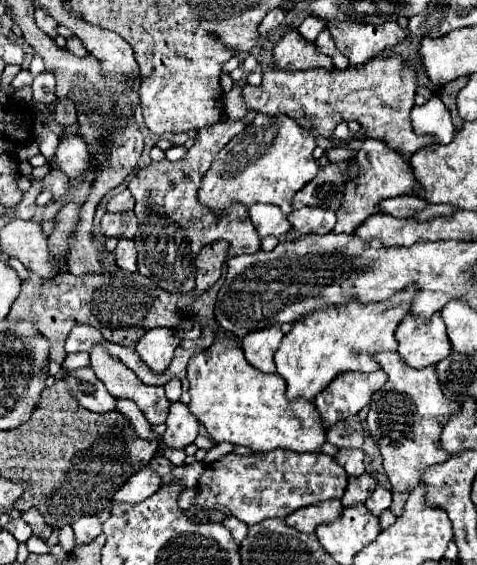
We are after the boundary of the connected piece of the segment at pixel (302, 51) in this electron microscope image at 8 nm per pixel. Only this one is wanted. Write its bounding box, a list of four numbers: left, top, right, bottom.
[274,28,332,70]

